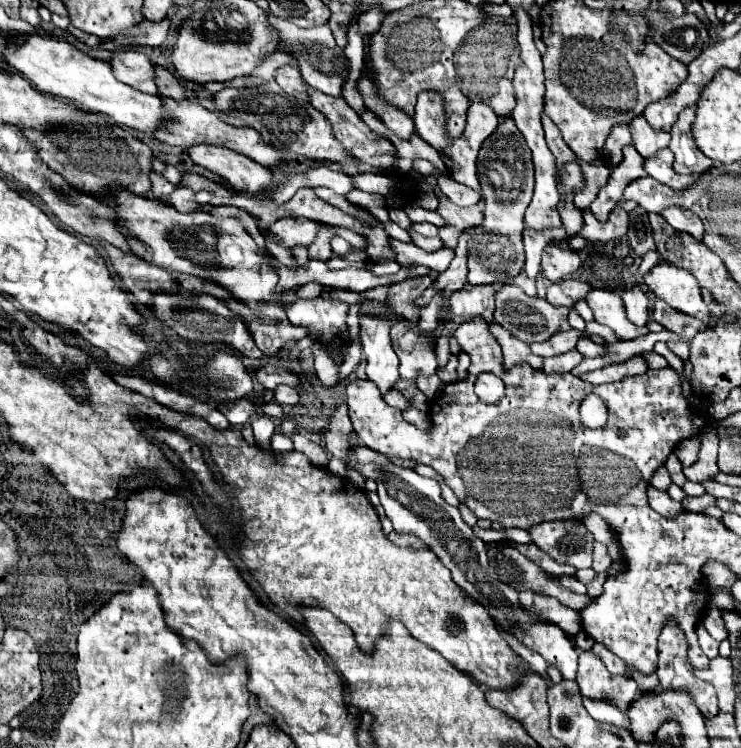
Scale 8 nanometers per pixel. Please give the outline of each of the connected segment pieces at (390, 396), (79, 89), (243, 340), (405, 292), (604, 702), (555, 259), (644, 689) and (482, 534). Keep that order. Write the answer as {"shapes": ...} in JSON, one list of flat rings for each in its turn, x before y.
{"shapes":[[[391,389,391,393,387,391,387,393,383,395,383,399,385,399,387,405,393,405,393,407,397,407,397,409,401,409,401,411,409,407,409,401,407,401,397,389]],[[31,35,19,37,17,45,11,45,5,51,7,63,23,73,39,91,47,91,59,99,65,99,85,111,101,113,113,125,125,125,129,129,153,135,157,129,167,125,169,121,163,117,161,97,141,93,125,83,121,83,113,75,113,67,107,61,93,59,87,53,79,51,67,41,45,37,45,35]],[[239,325,239,331,231,331,231,339,229,339,229,343,235,345,235,349,239,349,243,355,257,357,257,359,263,355,263,353,255,347,253,339,247,335,247,329,245,329,245,327,241,329,241,325]],[[401,281,401,283,395,283,395,285,391,285,385,303,393,313,397,313,397,315,401,315,401,317,405,317,409,321,417,321,419,307,415,305,415,297,409,297,409,291,411,289,423,291,431,283,433,281]],[[583,697,583,705,589,711,589,715,599,721,599,723,611,723,611,725,619,725,623,729,631,729,631,721,627,717,627,713,623,709,619,709,617,705,613,705,609,699,589,699]],[[547,245,543,249,543,273,545,277,555,283,559,279,563,279,565,275,577,271,581,265,581,259,577,255,577,251,571,251,571,249,563,249,563,247,557,247,557,245]],[[633,671,633,679,637,681,641,693,649,693,649,691,653,691,653,689,657,687,657,683,659,683,659,679,657,679,655,673,651,673,651,675,643,675,641,671]],[[478,525,472,527,475,536,479,537,484,543,493,543,493,541,507,541,505,533,501,531,493,531,493,529,483,529]]]}

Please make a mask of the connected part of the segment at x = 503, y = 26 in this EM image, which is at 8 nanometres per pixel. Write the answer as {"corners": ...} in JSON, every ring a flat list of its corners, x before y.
{"corners":[[489,17,467,37,467,45,461,43,453,55,457,85,471,101,489,103,489,107,499,117,509,117,515,107,515,87,513,75,515,67,521,65,519,43,517,43,517,25,511,17]]}

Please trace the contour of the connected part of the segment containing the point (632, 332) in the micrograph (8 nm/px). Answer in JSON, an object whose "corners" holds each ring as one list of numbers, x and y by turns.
{"corners":[[591,289,587,293,587,303,589,303,591,311,593,311,595,321,611,327,617,333,619,339,629,341,629,339,635,339,635,337,645,333,645,327,639,327,639,333,637,333,637,325,633,325,627,319,623,301,615,291]]}

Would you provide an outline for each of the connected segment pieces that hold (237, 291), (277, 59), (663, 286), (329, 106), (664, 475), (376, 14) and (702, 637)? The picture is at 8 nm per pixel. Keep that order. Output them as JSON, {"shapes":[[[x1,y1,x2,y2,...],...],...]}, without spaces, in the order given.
{"shapes":[[[117,189,117,193,111,195,113,203,117,205,121,227,125,229,125,235,129,235,129,243,137,257,173,273,187,273,205,281,211,279,249,309,263,305,263,299,273,303,275,299,281,299,281,307,287,309,295,299,299,299,297,291,301,287,291,287,277,293,279,275,271,265,275,257,253,241,237,217,217,219,209,211,195,211,185,215,175,207,159,203,153,195,143,197,125,189]],[[279,51,279,53,273,53,273,57,267,57,257,69,255,69,255,77,261,77,265,81,271,81,275,79,275,71,281,67,281,65,297,65,297,59,287,53,287,51]],[[661,263,657,269,653,269,653,273,647,273,643,281,673,309,697,317,707,325,713,323,707,303,701,297,701,287,691,273,685,273,671,263]],[[309,89,309,95,311,95,311,105,315,105,321,113,325,113,325,117,331,121,333,125,333,135,341,141,341,145,353,155,357,157,357,161,361,163,369,163,373,167,379,167,379,169,393,169,397,167,397,149,395,145,385,139,385,137,379,137,377,133,373,133,363,121,361,117,345,103,345,99,341,97,329,97,325,93,317,93,315,89]],[[665,467,657,469,657,473,655,473,655,475,653,475,653,479,651,479,651,485,653,485,655,489,659,489,659,491,667,491,671,483,673,483,673,481,671,481,669,471,667,471]],[[373,7,373,9,365,11,363,15,359,15,361,35,371,35,371,33,375,33,375,31,379,29,381,21,385,19,385,15,387,15,387,13,385,13,383,9,377,9,377,7]],[[703,623,697,625,697,637,699,637,699,645,703,649,703,653,707,657,717,657,717,649,719,649,719,643,707,633,707,629,703,627]]]}

